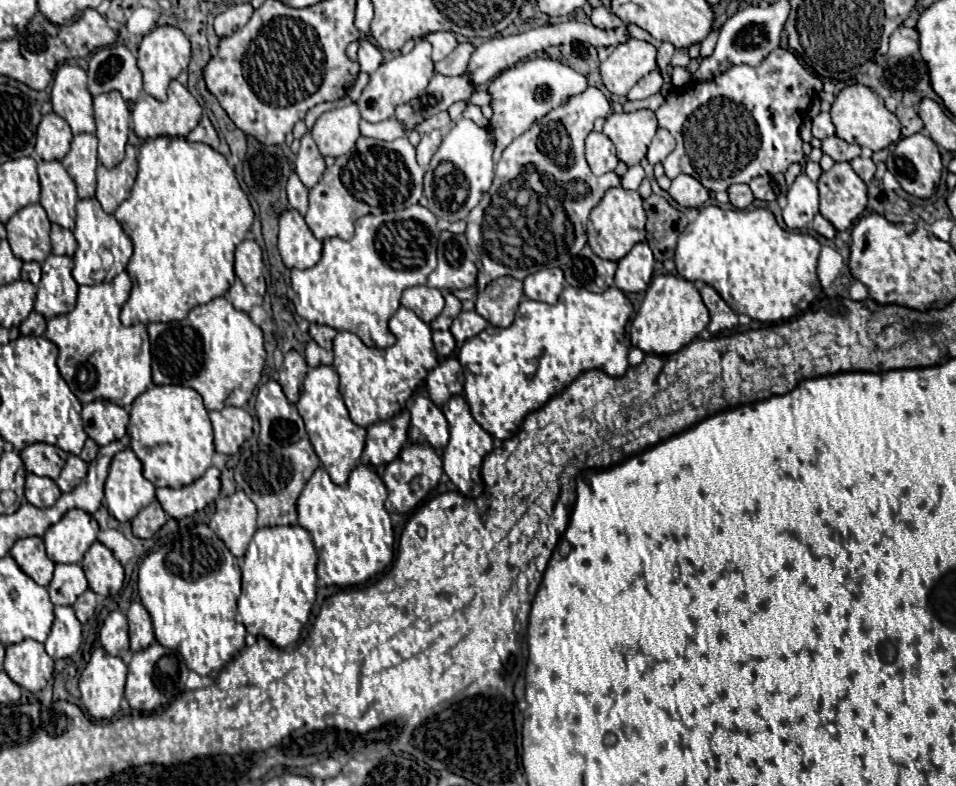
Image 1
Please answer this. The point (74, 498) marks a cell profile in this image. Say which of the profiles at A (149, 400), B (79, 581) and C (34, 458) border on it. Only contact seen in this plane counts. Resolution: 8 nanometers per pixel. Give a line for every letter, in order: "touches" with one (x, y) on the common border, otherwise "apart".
A: touches (129, 439)
B: apart
C: apart

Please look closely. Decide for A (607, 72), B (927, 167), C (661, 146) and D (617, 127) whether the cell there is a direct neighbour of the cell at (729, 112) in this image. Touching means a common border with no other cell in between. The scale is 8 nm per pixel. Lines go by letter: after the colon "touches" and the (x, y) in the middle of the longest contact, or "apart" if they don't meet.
A: apart
B: apart
C: touches (674, 141)
D: touches (656, 119)

